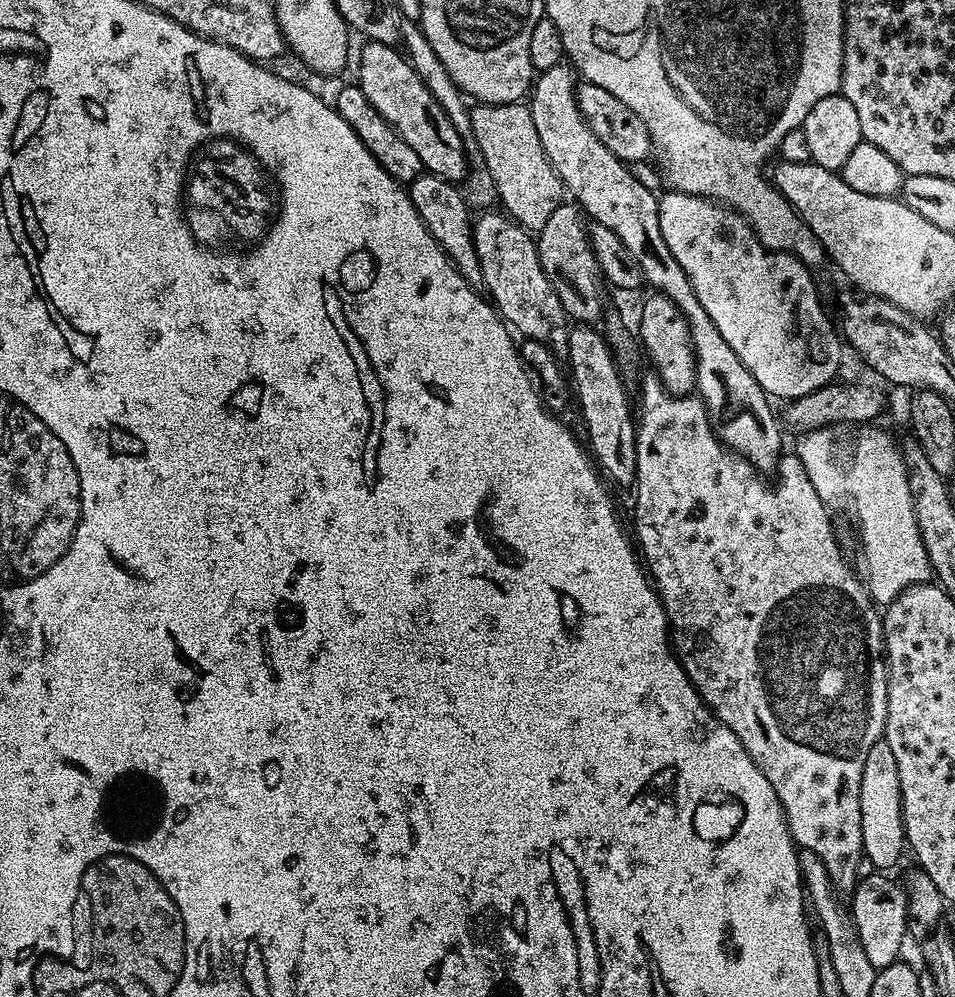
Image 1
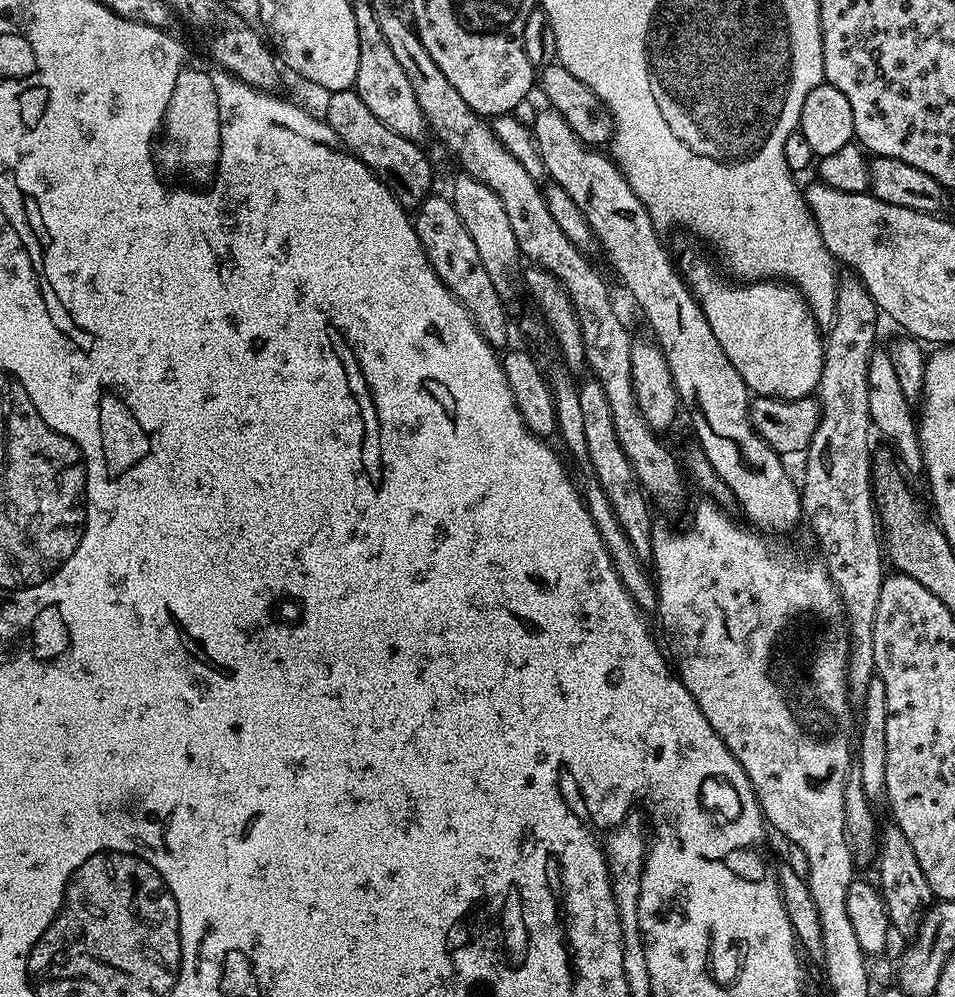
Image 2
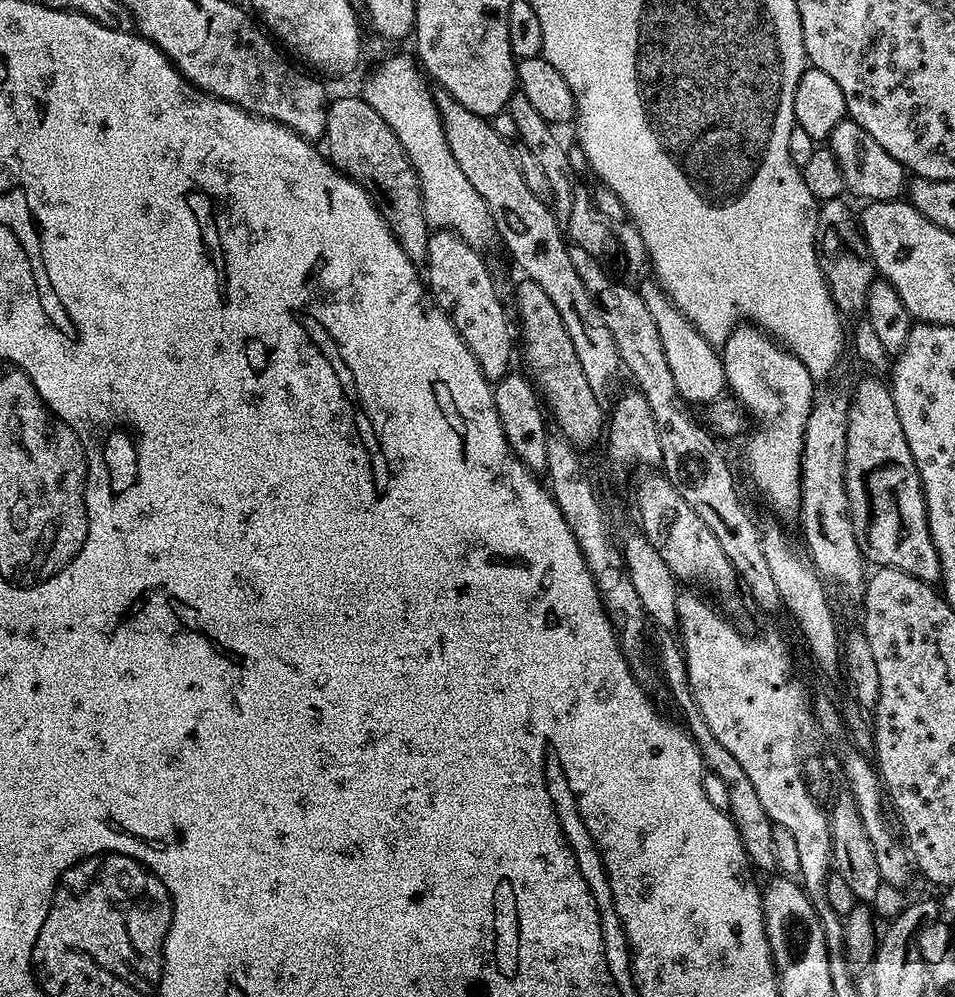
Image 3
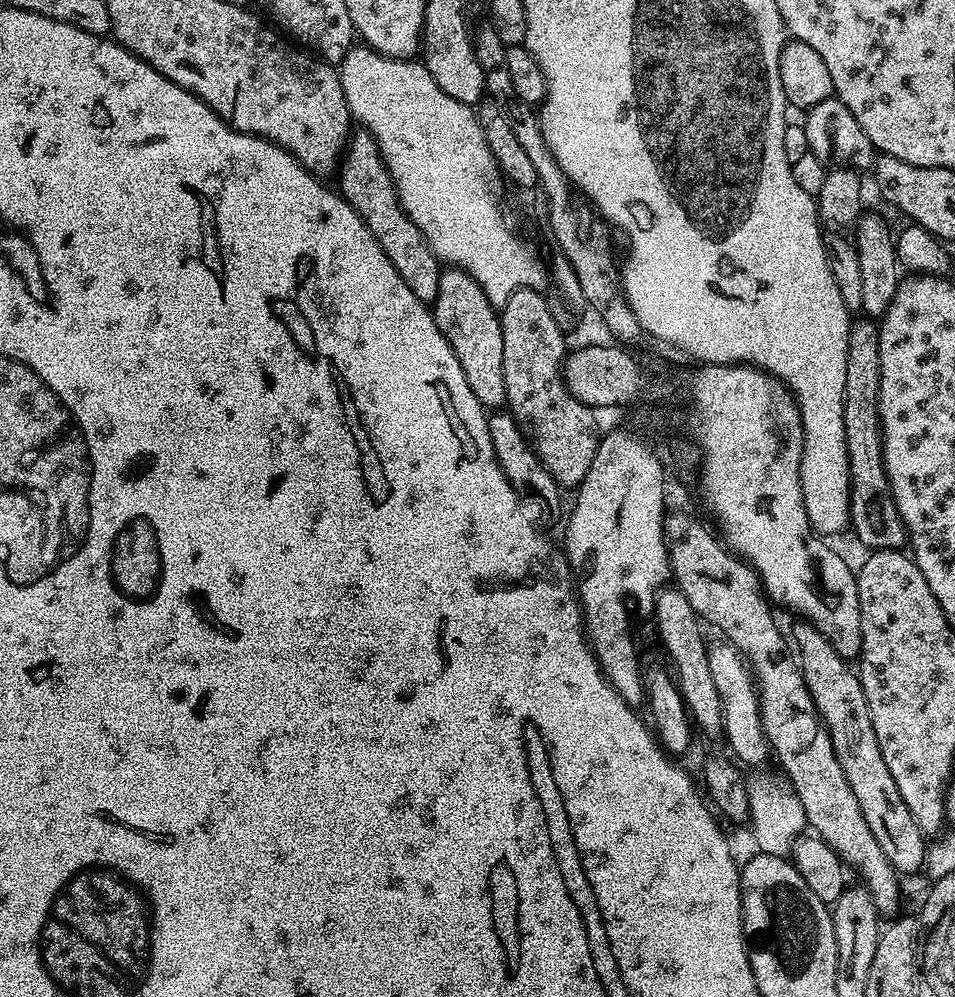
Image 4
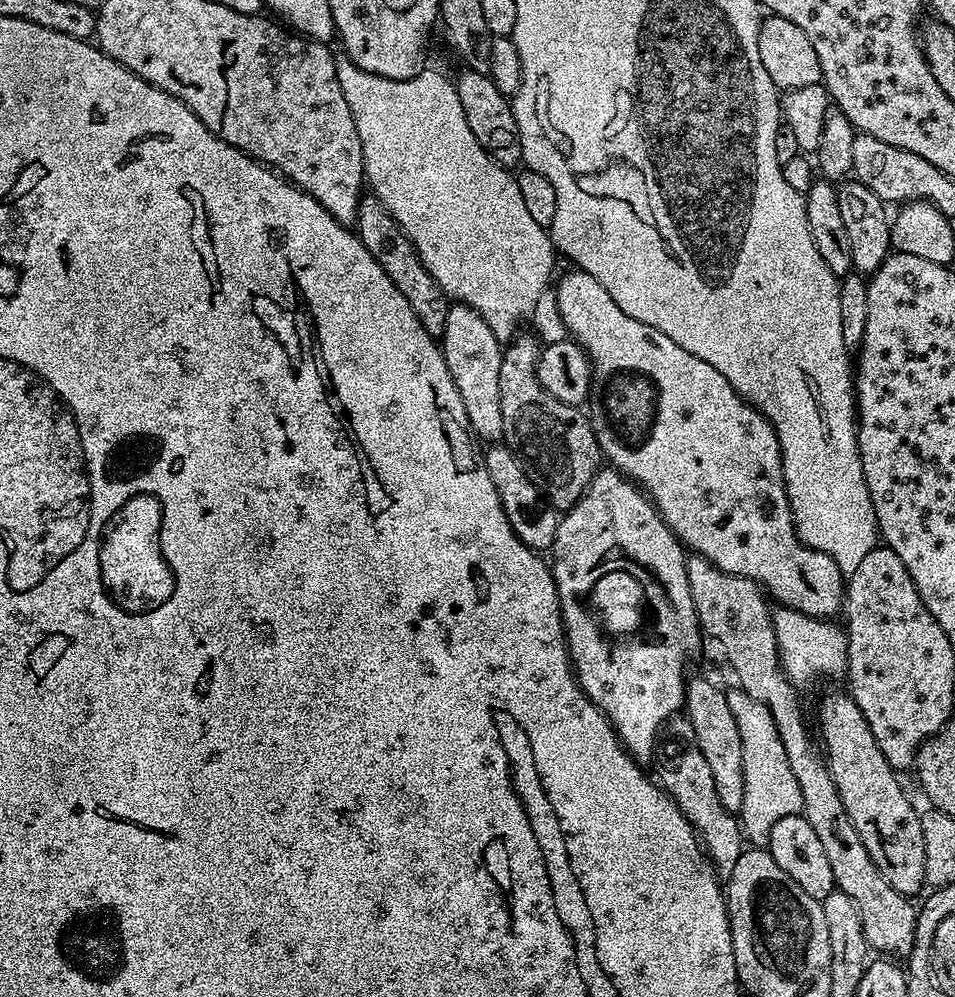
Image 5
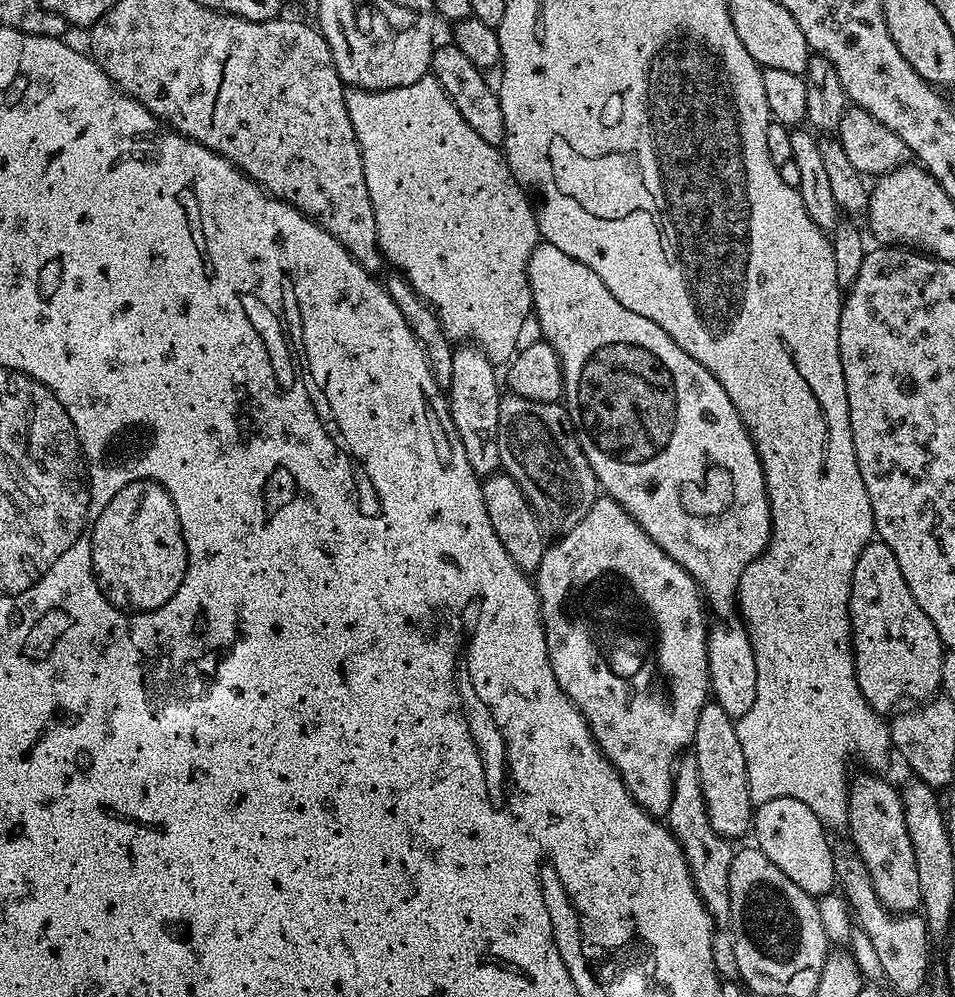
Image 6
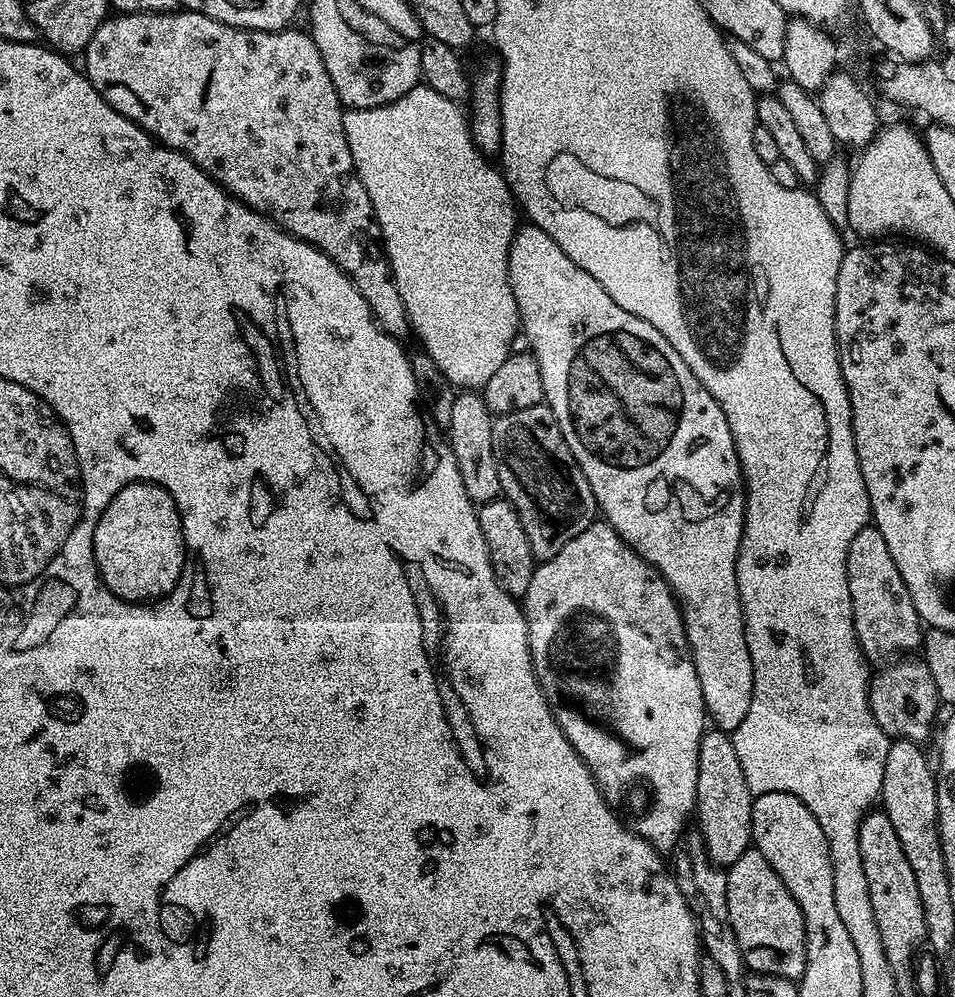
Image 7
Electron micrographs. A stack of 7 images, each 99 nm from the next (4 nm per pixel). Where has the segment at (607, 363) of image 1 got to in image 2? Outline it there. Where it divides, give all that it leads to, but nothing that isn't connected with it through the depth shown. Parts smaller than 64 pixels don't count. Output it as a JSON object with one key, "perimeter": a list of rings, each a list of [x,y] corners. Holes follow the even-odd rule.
{"perimeter":[[[588,378],[588,381],[579,385],[578,392],[581,411],[583,411],[589,460],[594,475],[601,487],[604,488],[613,510],[616,512],[616,518],[626,532],[633,549],[637,551],[641,558],[651,557],[652,530],[654,527],[654,519],[652,520],[650,516],[649,507],[651,505],[644,494],[640,480],[634,474],[633,467],[630,466],[629,459],[626,458],[625,451],[622,450],[621,443],[618,442],[618,436],[614,429],[613,414],[610,411],[610,404],[606,399],[604,387],[595,378]]]}

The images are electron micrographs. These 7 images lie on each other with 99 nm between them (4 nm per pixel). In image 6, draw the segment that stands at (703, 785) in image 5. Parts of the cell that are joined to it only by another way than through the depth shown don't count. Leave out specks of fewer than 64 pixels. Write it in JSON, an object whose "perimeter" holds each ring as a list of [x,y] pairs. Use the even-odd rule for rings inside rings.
{"perimeter":[[[694,754],[683,755],[677,761],[673,773],[671,804],[666,813],[667,827],[679,842],[684,854],[684,861],[691,874],[700,900],[707,908],[713,923],[711,938],[711,954],[717,973],[724,980],[740,980],[737,955],[734,954],[735,933],[732,930],[732,915],[730,914],[729,868],[734,855],[731,844],[725,837],[710,826],[709,814],[706,810],[705,796],[702,794],[700,775],[698,774],[697,758]]]}

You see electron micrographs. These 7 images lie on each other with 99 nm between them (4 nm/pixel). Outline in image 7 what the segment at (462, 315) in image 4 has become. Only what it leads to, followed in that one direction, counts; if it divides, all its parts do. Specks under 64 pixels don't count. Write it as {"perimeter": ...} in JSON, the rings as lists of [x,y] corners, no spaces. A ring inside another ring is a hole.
{"perimeter":[[[464,390],[459,393],[454,402],[454,410],[450,413],[450,426],[446,430],[446,439],[452,446],[452,453],[458,462],[458,474],[462,474],[462,486],[466,486],[466,494],[470,494],[473,504],[479,506],[497,499],[501,495],[498,482],[498,462],[494,458],[492,445],[492,426],[494,416],[489,412],[485,398],[479,391]]]}

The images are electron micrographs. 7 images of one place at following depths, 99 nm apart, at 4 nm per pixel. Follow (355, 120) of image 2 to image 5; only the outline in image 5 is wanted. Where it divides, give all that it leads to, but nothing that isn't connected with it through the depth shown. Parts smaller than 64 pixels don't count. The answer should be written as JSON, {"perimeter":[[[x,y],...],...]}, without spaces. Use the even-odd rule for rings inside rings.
{"perimeter":[[[368,194],[361,199],[360,210],[356,215],[355,229],[358,231],[360,241],[370,250],[373,258],[386,270],[386,274],[402,290],[402,298],[410,302],[410,310],[422,322],[426,334],[434,338],[443,337],[446,330],[446,314],[450,301],[444,291],[434,282],[434,278],[420,261],[416,247],[408,241],[408,235],[396,225],[394,218],[385,210],[375,196]]]}

